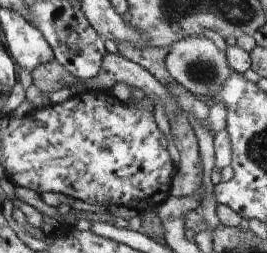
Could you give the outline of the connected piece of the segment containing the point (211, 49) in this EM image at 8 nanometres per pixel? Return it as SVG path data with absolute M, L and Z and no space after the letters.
M203 33L178 38L172 44L164 61L167 70L177 82L194 95L201 95L203 99L213 97L218 90L221 90L222 84L232 73L226 51L220 50L217 44L211 38L205 37Z

